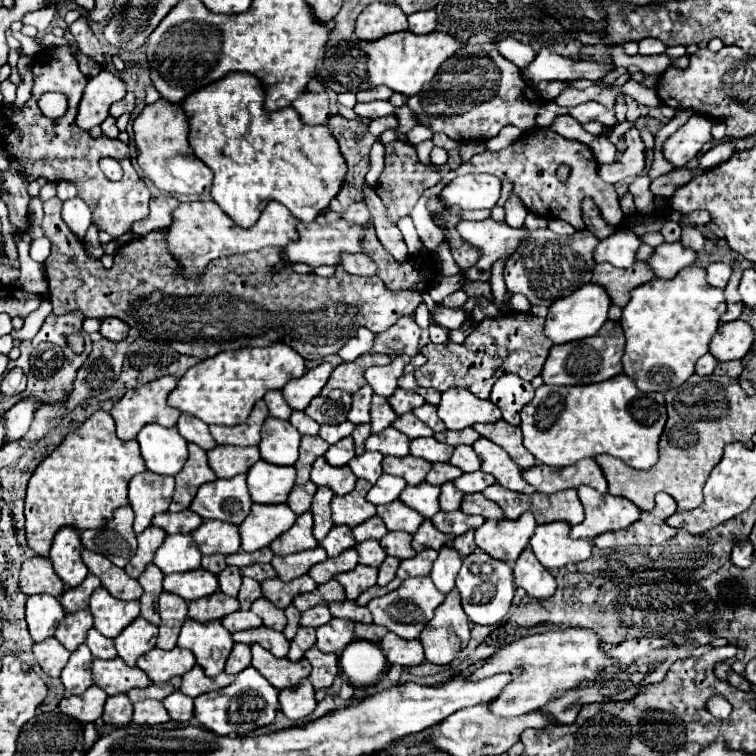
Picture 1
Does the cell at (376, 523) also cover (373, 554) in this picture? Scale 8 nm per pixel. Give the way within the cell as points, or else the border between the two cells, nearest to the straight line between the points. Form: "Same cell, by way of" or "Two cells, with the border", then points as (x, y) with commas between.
Two cells, with the border (355, 545), (360, 545), (362, 542), (371, 539), (379, 541)

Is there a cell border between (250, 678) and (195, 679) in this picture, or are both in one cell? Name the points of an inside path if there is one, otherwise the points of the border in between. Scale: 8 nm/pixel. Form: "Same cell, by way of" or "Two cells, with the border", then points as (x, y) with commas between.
Two cells, with the border (194, 699), (202, 694), (221, 690), (229, 686), (234, 682), (235, 675)

